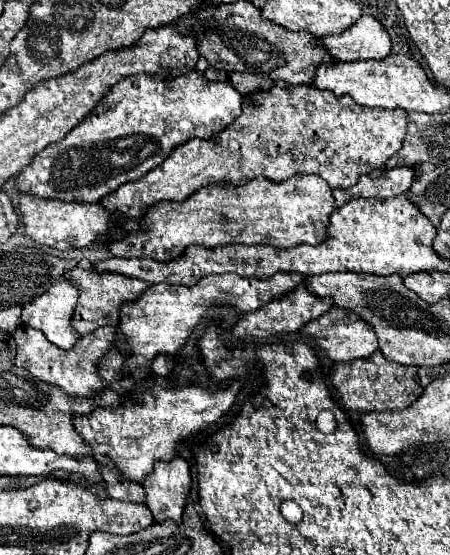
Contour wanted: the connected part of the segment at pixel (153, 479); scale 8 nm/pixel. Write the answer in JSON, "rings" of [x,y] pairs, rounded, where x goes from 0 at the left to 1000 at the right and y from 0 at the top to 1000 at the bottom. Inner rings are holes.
{"rings":[[[407,823],[349,831],[340,838],[340,852],[322,859],[318,877],[327,888],[327,914],[344,939],[384,935],[398,942],[424,877],[420,834]]]}

